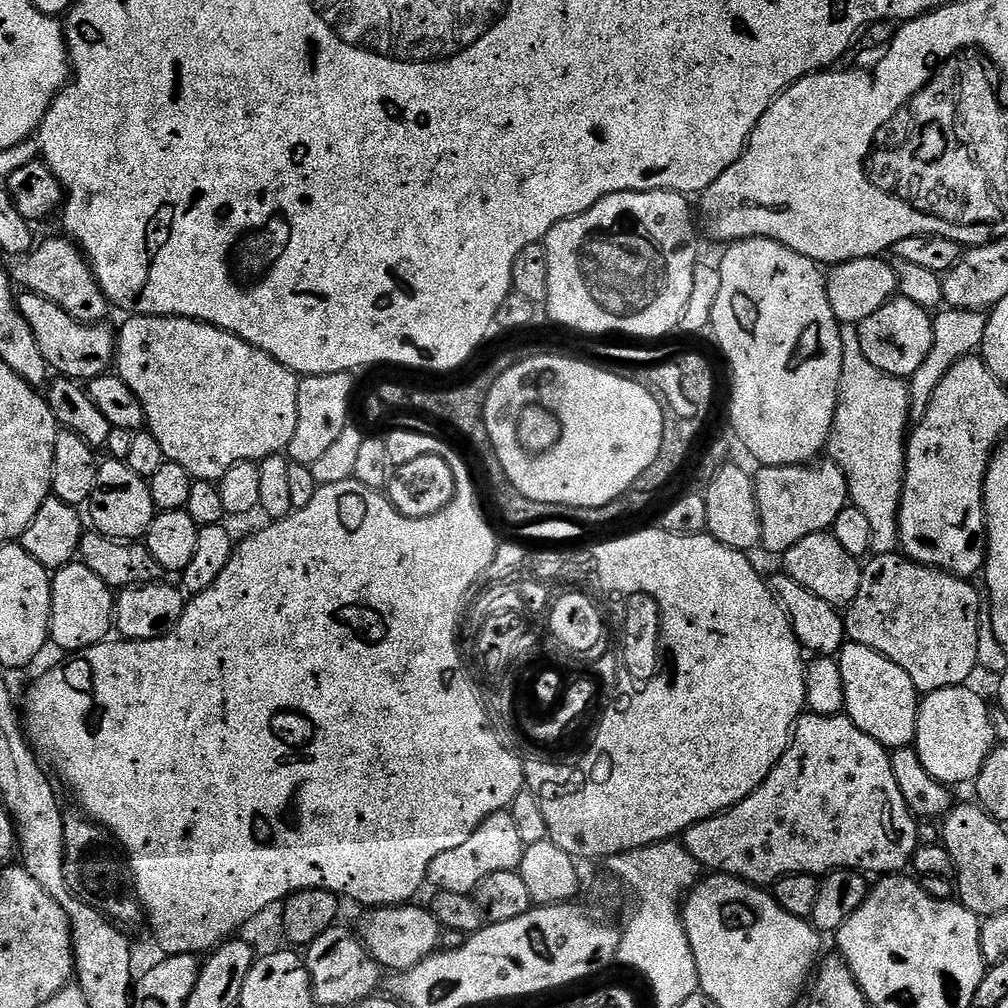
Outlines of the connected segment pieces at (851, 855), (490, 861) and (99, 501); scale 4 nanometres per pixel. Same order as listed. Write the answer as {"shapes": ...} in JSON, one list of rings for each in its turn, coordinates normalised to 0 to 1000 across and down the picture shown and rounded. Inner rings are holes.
{"shapes":[[[[799,708],[790,715],[786,735],[768,764],[764,764],[760,776],[721,806],[685,819],[677,836],[699,862],[762,879],[787,867],[813,871],[834,861],[858,867],[896,866],[904,858],[911,840],[910,820],[910,811],[899,800],[895,784],[891,784],[882,743],[867,736],[863,728],[855,728],[840,709]]],[[[507,805],[491,806],[478,815],[478,819],[474,819],[474,823],[470,823],[470,827],[466,827],[466,831],[462,831],[462,835],[458,835],[458,839],[442,843],[442,847],[431,851],[425,864],[424,876],[430,877],[430,882],[438,885],[468,889],[473,879],[486,871],[486,867],[494,867],[494,863],[513,864],[520,850],[520,843],[520,836]]],[[[104,455],[97,466],[97,478],[91,494],[85,501],[91,511],[90,523],[111,536],[135,538],[146,529],[147,523],[155,513],[153,494],[147,485],[147,477],[142,476],[122,456]]]]}

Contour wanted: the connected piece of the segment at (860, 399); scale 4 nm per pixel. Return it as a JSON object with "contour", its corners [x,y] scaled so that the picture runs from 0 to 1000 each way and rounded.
{"contour":[[[836,322],[833,334],[835,375],[819,448],[825,451],[822,452],[824,459],[833,463],[841,475],[843,500],[855,506],[863,518],[864,547],[869,550],[889,548],[893,539],[893,495],[897,485],[897,454],[905,408],[901,381],[894,374],[871,367],[871,363],[855,351],[850,322]]]}

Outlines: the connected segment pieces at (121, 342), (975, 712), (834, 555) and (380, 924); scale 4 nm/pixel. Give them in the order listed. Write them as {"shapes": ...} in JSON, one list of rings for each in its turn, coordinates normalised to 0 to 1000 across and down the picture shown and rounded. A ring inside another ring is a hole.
{"shapes":[[[[132,313],[120,325],[117,325],[115,338],[115,355],[113,358],[114,368],[133,387],[137,399],[141,399],[143,416],[146,428],[157,435],[161,442],[161,450],[164,457],[181,462],[190,472],[191,477],[208,476],[216,478],[234,460],[257,458],[266,452],[279,451],[285,445],[288,435],[292,435],[292,423],[296,423],[296,383],[298,377],[293,369],[289,369],[280,359],[276,359],[268,351],[256,347],[251,341],[244,340],[240,335],[228,331],[219,325],[213,325],[210,321],[201,321],[199,317],[189,317],[180,313]]],[[[964,681],[936,683],[920,688],[913,695],[911,724],[907,739],[911,752],[932,778],[947,780],[967,775],[978,752],[989,741],[984,719],[985,703],[964,684]]],[[[824,527],[809,528],[796,538],[792,538],[782,548],[777,549],[777,566],[792,581],[804,585],[804,589],[812,589],[815,597],[823,597],[830,605],[840,604],[851,589],[851,581],[855,581],[855,560],[848,552],[844,552],[835,544]]],[[[412,896],[394,897],[387,901],[371,901],[355,920],[361,940],[378,961],[386,965],[405,964],[438,939],[438,922],[431,907],[424,900],[412,901]]]]}

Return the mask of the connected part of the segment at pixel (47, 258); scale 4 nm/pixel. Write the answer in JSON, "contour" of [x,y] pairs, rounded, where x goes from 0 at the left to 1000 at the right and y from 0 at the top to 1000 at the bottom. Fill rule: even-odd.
{"contour":[[[66,236],[44,239],[41,237],[31,249],[11,259],[10,273],[21,287],[36,290],[42,296],[54,300],[77,319],[98,321],[108,316],[107,297],[87,262],[87,255],[80,250],[78,242]]]}

